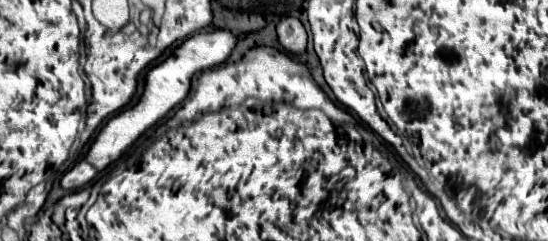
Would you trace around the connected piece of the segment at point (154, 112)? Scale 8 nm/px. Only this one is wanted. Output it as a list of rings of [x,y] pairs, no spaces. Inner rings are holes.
[[[232,31],[196,33],[190,39],[186,39],[182,45],[178,45],[170,53],[170,57],[166,57],[162,63],[158,63],[152,69],[148,69],[146,71],[144,91],[142,91],[138,103],[134,107],[130,107],[130,109],[120,111],[116,117],[112,117],[100,129],[100,133],[96,135],[96,139],[90,145],[88,153],[84,155],[84,159],[80,163],[76,163],[72,169],[68,169],[60,177],[60,187],[66,189],[66,191],[74,191],[78,187],[88,185],[100,171],[104,171],[112,161],[116,161],[146,129],[150,129],[152,125],[156,125],[164,115],[168,115],[168,111],[172,107],[180,105],[186,99],[194,73],[224,63],[234,47],[236,47],[236,35],[232,35]]]

